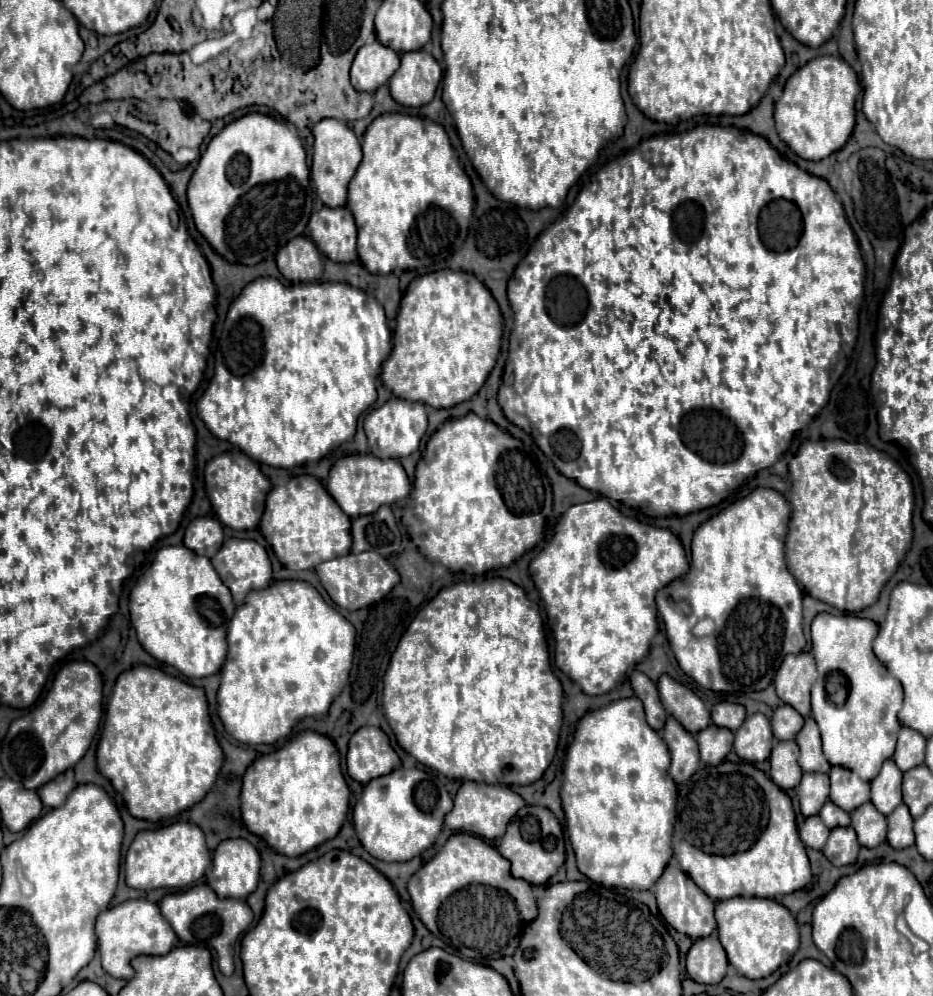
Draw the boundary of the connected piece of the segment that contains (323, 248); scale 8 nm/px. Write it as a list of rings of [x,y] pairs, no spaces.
[[[323,207],[309,219],[309,233],[317,249],[337,263],[357,259],[355,219],[347,207]]]

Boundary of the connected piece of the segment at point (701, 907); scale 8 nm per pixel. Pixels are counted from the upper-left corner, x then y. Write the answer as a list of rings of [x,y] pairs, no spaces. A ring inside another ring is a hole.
[[[669,865],[661,879],[653,885],[653,895],[657,897],[657,907],[659,907],[659,913],[665,917],[665,921],[677,929],[679,933],[691,937],[693,941],[695,939],[703,939],[703,937],[709,937],[717,923],[715,923],[715,917],[713,917],[713,911],[715,911],[715,901],[709,899],[693,881],[691,877],[687,877],[687,873],[683,873],[677,865]]]

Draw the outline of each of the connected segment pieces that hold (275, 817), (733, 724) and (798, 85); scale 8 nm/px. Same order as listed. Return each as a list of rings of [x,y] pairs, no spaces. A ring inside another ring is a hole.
[[[305,731],[275,753],[253,761],[243,777],[241,819],[243,825],[281,855],[299,857],[333,839],[349,811],[349,787],[345,783],[339,753],[331,739]]]
[[[717,703],[711,709],[711,721],[713,725],[725,727],[735,733],[735,729],[739,729],[739,725],[745,721],[745,709],[735,703]]]
[[[821,55],[797,69],[785,83],[781,99],[775,103],[775,127],[801,159],[819,161],[839,151],[855,127],[855,97],[859,93],[855,71],[841,57]]]

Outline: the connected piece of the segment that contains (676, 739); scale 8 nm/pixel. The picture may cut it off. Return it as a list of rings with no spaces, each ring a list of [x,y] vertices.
[[[673,717],[667,719],[665,727],[661,729],[661,737],[671,753],[671,767],[669,767],[671,779],[675,783],[685,783],[701,765],[695,737],[687,733]]]

